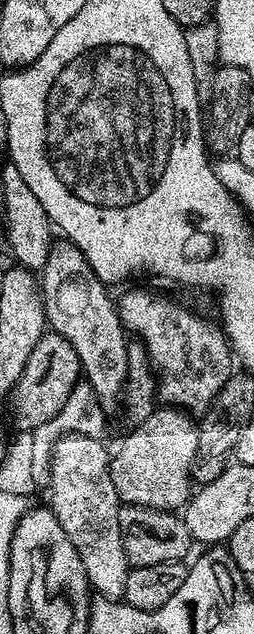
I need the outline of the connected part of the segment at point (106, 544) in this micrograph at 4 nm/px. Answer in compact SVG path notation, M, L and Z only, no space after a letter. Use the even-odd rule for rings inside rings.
M70 434L63 436L53 447L52 477L46 488L46 494L52 502L52 513L62 523L62 531L66 531L66 539L74 543L74 551L82 559L82 567L88 576L89 586L96 589L101 598L120 599L126 591L126 579L128 578L129 564L126 559L126 551L122 547L122 531L118 531L118 511L121 507L121 499L118 491L114 491L114 479L112 478L112 466L110 464L110 449L103 445L104 441L95 437L83 437L82 434Z

